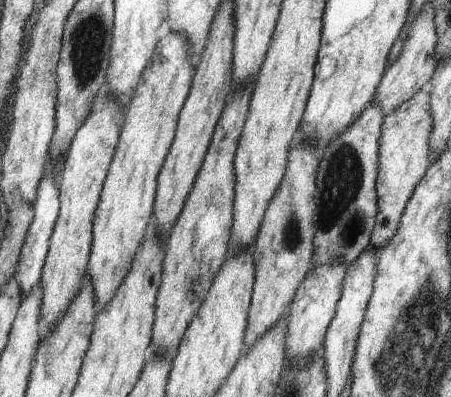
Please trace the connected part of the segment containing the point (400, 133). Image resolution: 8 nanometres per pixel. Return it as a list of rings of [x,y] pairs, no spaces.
[[[421,90],[383,118],[378,137],[378,162],[375,180],[376,214],[369,246],[381,249],[394,236],[405,204],[428,165],[428,137],[431,129],[429,94]]]

